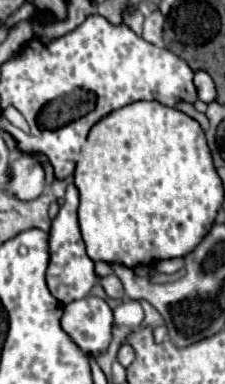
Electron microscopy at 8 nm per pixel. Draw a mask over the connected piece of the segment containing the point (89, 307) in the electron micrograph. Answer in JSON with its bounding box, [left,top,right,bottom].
[62,296,112,356]

